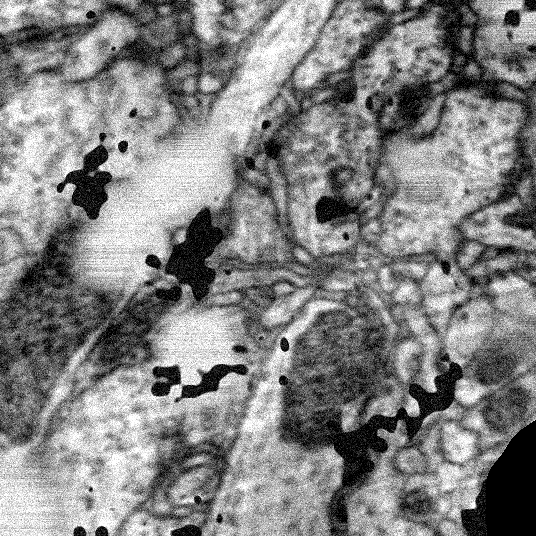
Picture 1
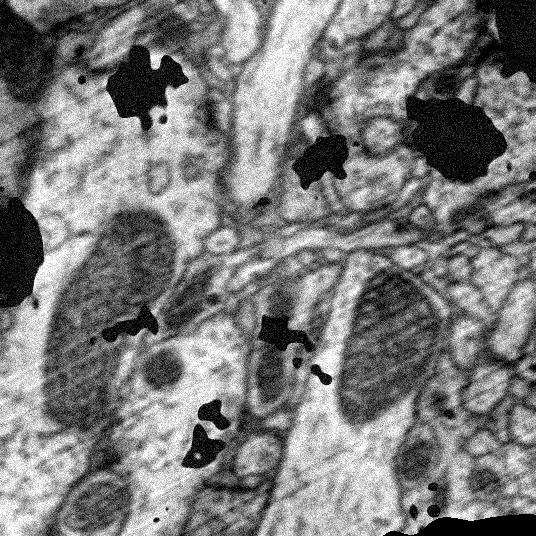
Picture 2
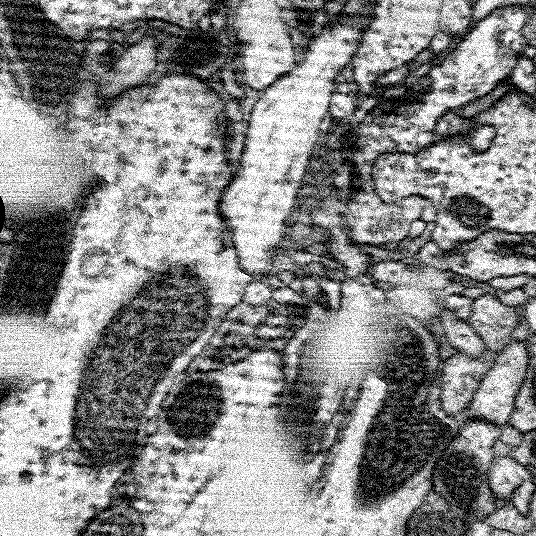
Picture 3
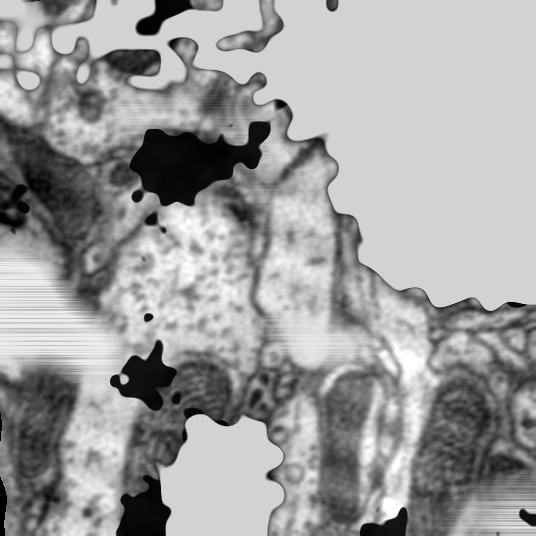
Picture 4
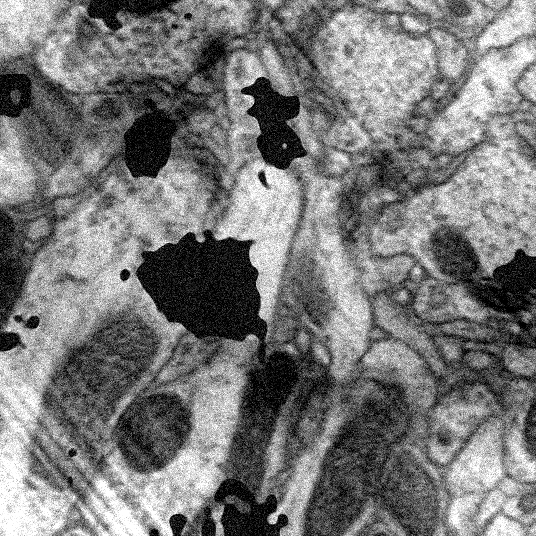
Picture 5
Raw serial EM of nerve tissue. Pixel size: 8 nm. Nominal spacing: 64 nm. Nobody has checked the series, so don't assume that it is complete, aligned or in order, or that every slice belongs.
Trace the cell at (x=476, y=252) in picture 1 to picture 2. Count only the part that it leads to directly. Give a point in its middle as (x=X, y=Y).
(x=507, y=235)

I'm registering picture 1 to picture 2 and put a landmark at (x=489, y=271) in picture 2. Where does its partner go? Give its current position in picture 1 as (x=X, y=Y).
(x=436, y=290)

